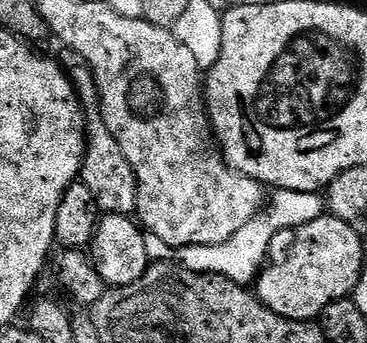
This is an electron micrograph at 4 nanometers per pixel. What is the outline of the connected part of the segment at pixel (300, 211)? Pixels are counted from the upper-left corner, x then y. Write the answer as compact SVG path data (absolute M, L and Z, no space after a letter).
M273 189L266 205L259 214L252 217L250 224L238 228L238 232L234 232L234 236L230 236L230 240L226 240L222 244L187 246L181 250L175 250L170 244L158 240L158 236L145 233L146 252L152 262L166 262L175 259L186 270L202 272L203 274L221 274L241 284L252 284L255 283L265 265L266 259L264 257L268 254L268 245L271 244L272 237L282 233L283 230L292 232L298 226L305 226L310 220L319 218L321 214L325 213L325 210L325 199L319 193L307 194L293 190Z

